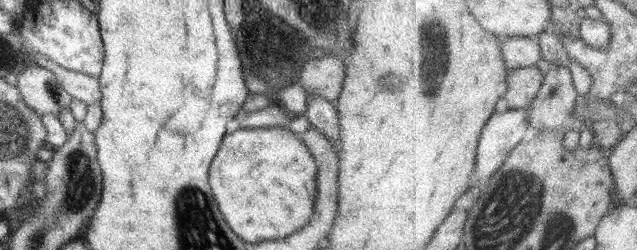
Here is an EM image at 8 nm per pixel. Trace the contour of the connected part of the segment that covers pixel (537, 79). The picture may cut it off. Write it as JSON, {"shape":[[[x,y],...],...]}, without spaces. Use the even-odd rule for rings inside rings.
{"shape":[[[539,67],[512,69],[509,74],[511,89],[504,98],[506,108],[526,109],[538,98],[547,74]]]}

